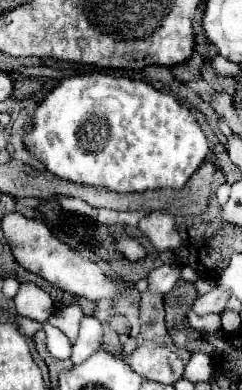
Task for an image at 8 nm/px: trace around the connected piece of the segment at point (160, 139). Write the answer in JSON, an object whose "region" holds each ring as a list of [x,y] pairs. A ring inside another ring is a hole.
{"region":[[[88,72],[88,74],[78,74],[78,76],[62,80],[38,106],[38,110],[34,114],[34,128],[24,136],[24,142],[34,152],[34,156],[38,160],[42,160],[46,164],[46,168],[52,174],[56,174],[58,178],[64,178],[70,182],[80,182],[80,184],[92,184],[92,186],[108,188],[114,192],[146,192],[146,190],[160,190],[160,188],[182,188],[208,154],[208,140],[206,140],[204,132],[200,130],[192,112],[186,106],[182,106],[174,96],[164,94],[164,92],[156,90],[152,84],[146,84],[142,80],[132,80],[128,76],[116,78],[116,76],[110,76],[104,72]]]}

